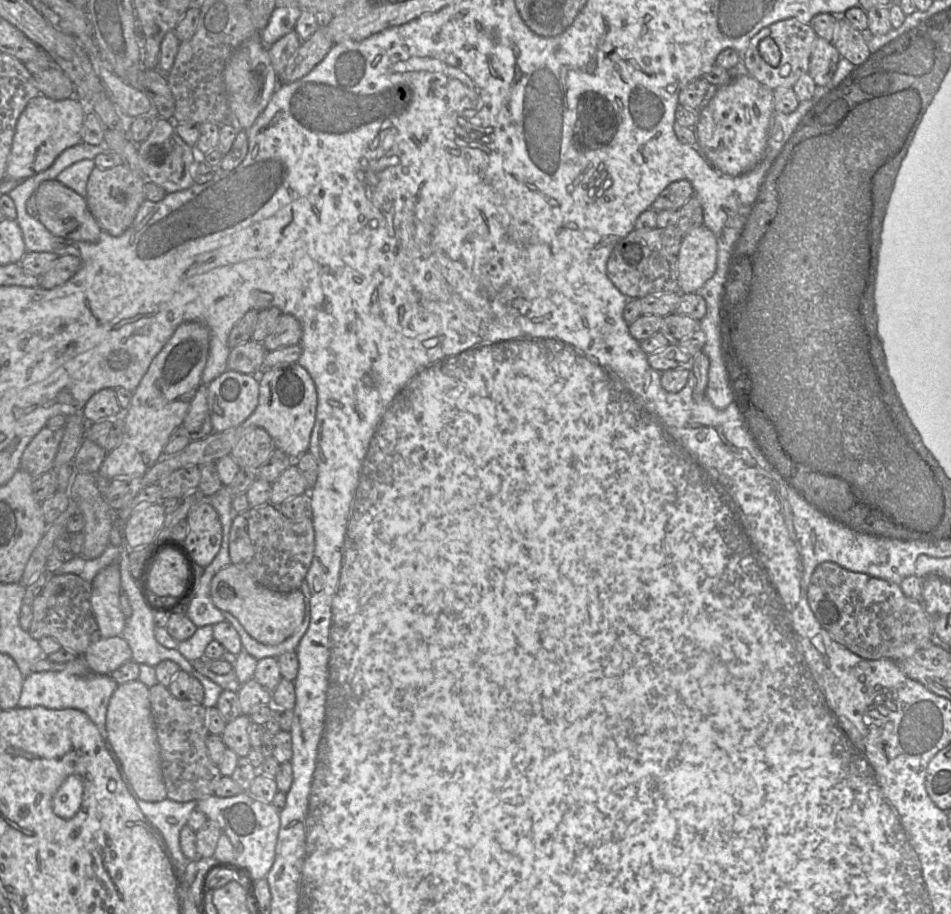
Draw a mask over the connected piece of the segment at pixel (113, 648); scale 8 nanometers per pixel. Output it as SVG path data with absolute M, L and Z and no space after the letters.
M122 636L101 637L87 648L83 658L91 672L110 675L124 663L132 660L132 651Z

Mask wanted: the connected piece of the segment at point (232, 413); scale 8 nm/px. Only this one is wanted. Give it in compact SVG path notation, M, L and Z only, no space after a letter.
M226 370L208 384L207 402L213 432L239 426L259 401L259 375Z

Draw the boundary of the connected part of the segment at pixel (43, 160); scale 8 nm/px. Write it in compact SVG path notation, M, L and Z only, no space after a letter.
M39 94L31 99L16 124L5 178L24 181L35 176L48 169L65 149L81 143L86 113L86 105L75 96L56 101Z

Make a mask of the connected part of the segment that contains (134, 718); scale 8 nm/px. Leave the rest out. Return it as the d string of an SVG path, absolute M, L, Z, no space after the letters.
M138 679L118 685L109 700L106 730L108 740L139 798L157 802L166 799L167 795L149 694L149 687Z

